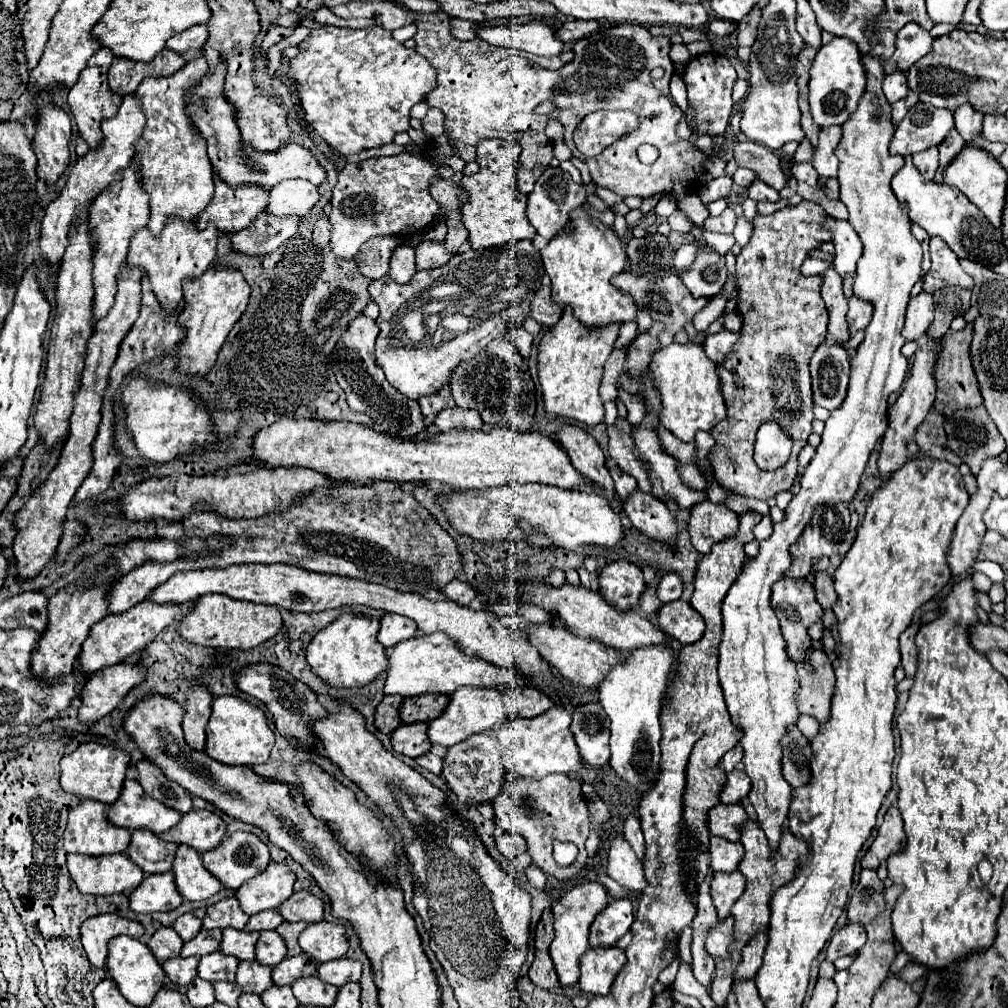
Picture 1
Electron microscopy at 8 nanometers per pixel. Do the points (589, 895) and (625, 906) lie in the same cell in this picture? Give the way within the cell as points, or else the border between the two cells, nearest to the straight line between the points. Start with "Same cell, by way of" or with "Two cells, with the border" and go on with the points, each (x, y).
Two cells, with the border (590, 947), (588, 939), (591, 924), (595, 921), (595, 918), (605, 909), (605, 906), (607, 906), (607, 904), (610, 902), (610, 899)

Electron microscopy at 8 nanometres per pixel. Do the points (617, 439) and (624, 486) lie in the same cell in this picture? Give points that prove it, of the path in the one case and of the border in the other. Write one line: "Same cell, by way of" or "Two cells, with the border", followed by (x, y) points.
Two cells, with the border (618, 465), (623, 472), (627, 472), (627, 474), (635, 478), (638, 489)

